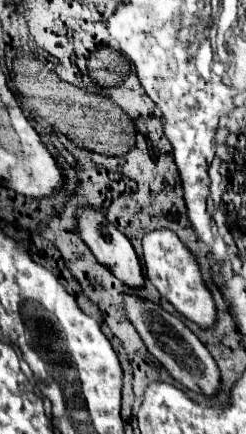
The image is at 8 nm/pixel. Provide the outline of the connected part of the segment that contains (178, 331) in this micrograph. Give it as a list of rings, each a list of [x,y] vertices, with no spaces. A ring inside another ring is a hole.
[[[126,295],[124,297],[124,309],[126,315],[130,317],[130,323],[134,323],[134,327],[138,329],[144,345],[148,347],[148,351],[160,361],[160,365],[184,387],[188,387],[194,393],[204,393],[206,397],[218,395],[220,391],[220,371],[218,365],[214,361],[214,357],[210,355],[210,351],[202,345],[202,341],[174,315],[170,315],[168,311],[164,311],[160,305],[150,303],[150,301],[142,301],[138,297]]]

